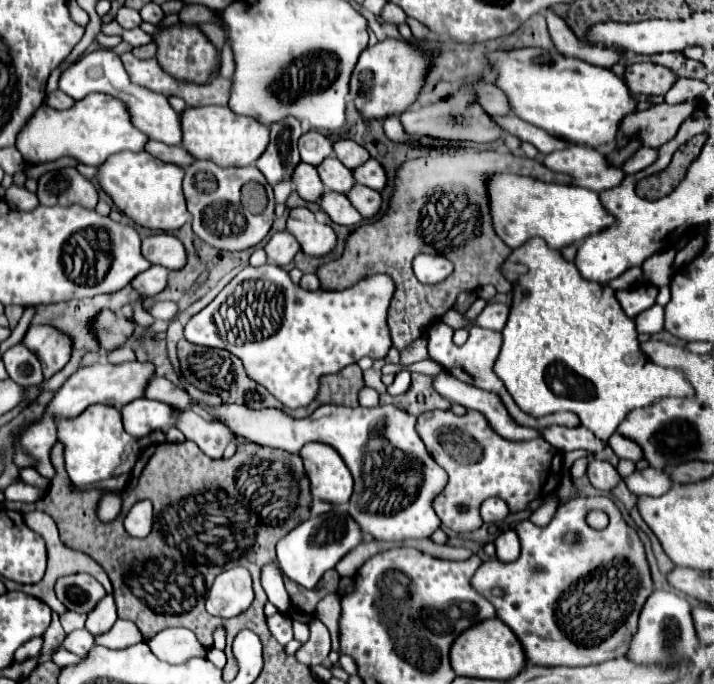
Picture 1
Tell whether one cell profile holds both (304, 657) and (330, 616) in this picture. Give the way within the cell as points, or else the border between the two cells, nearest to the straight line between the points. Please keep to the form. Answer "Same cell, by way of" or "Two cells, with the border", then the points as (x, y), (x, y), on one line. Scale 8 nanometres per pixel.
Two cells, with the border (315, 616), (317, 617), (317, 620), (320, 620), (328, 628), (328, 631), (330, 632), (331, 649)

